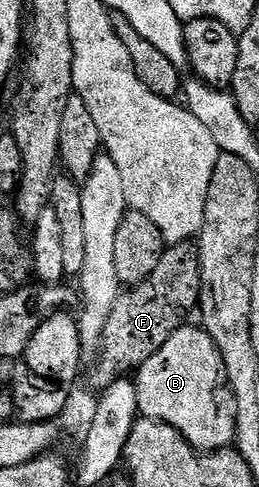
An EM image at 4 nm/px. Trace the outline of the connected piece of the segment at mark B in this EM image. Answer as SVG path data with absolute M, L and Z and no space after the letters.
M183 326L178 328L148 358L136 372L136 398L138 411L147 420L156 420L167 424L178 431L183 438L199 453L215 452L218 448L229 448L233 445L236 434L236 406L234 392L224 370L224 358L220 358L220 350L216 350L216 342L208 338L208 334L200 326Z

